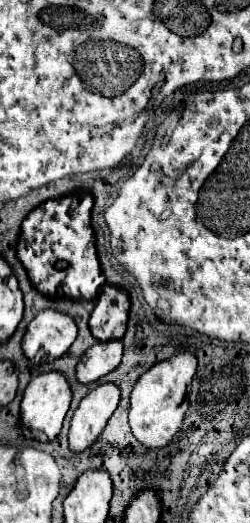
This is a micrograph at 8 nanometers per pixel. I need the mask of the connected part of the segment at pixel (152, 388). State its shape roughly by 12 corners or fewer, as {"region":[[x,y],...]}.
{"region":[[196,358],[152,366],[130,398],[130,428],[146,448],[180,432]]}

